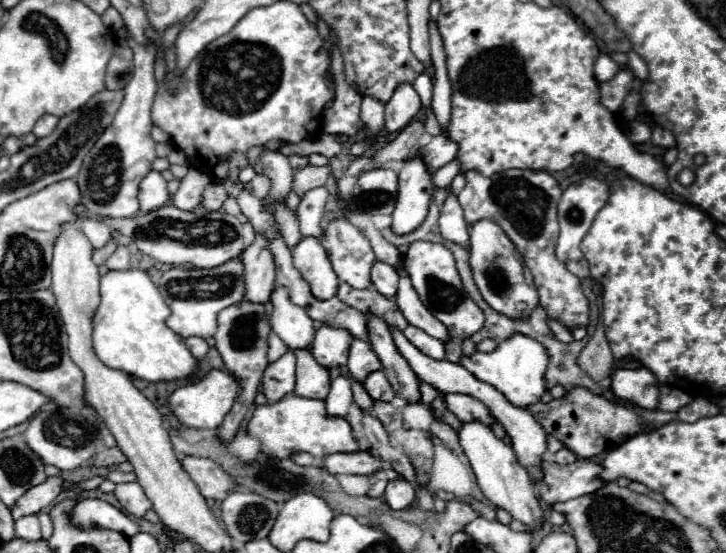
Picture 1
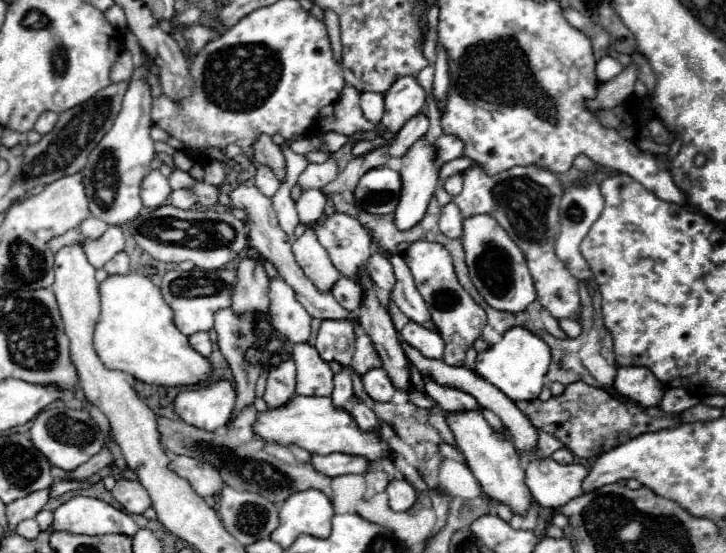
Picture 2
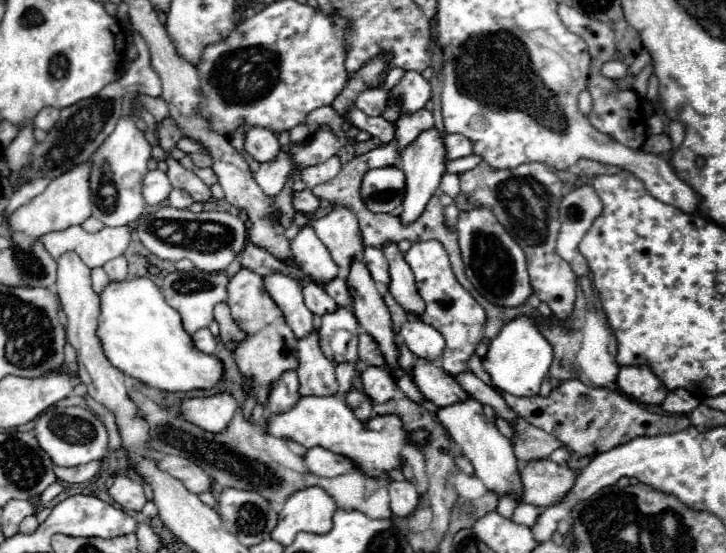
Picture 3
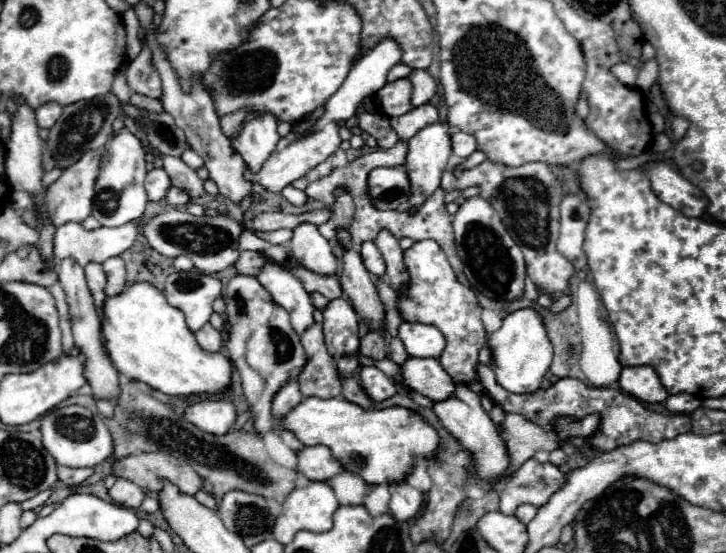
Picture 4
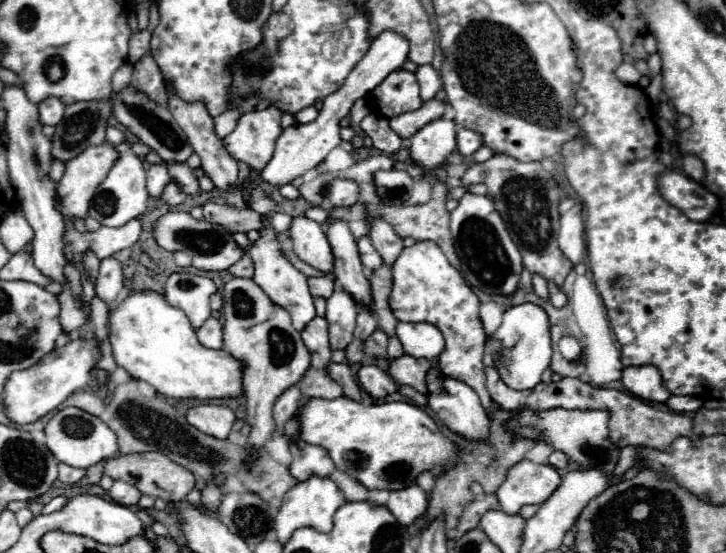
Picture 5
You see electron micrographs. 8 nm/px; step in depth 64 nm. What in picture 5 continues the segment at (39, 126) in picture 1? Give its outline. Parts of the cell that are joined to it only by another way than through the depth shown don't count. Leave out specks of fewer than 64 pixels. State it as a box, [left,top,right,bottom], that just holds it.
[38,96,66,126]

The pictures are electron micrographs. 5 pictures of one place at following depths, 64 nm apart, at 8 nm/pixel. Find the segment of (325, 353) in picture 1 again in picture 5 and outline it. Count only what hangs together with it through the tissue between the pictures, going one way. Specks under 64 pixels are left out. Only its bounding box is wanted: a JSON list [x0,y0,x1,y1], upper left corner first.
[326,284,358,350]

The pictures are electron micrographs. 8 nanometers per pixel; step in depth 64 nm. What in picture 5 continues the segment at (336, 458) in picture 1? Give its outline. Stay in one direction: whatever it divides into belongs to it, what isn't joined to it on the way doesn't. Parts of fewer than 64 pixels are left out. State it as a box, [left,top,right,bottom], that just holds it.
[288,440,334,482]

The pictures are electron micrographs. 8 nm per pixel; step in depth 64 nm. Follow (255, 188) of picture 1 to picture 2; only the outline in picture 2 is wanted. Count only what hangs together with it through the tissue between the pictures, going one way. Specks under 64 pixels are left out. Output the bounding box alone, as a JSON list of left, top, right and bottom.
[254,166,280,196]

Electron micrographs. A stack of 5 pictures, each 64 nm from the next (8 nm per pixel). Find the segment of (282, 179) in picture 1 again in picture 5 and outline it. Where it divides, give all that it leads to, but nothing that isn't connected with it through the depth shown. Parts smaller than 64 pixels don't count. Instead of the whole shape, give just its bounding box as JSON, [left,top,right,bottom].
[224,108,282,170]

